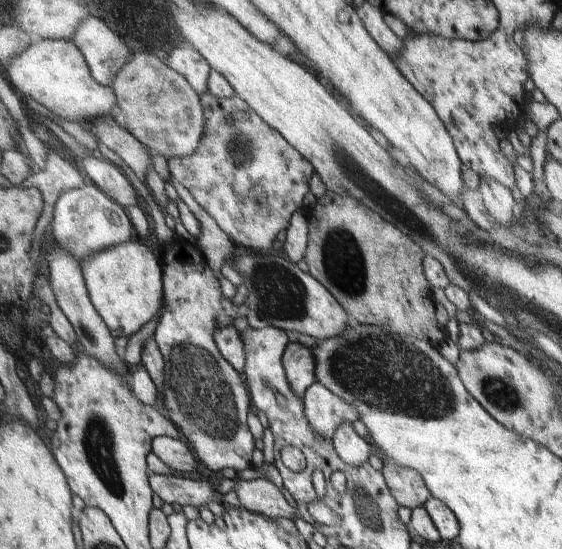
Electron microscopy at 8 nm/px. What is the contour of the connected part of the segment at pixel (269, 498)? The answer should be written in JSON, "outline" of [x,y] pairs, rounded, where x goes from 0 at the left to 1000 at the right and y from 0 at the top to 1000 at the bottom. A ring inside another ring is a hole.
{"outline":[[[470,871],[454,874],[420,872],[420,900],[429,922],[479,945],[512,944],[523,947],[532,940],[528,923],[509,911],[500,893]]]}

